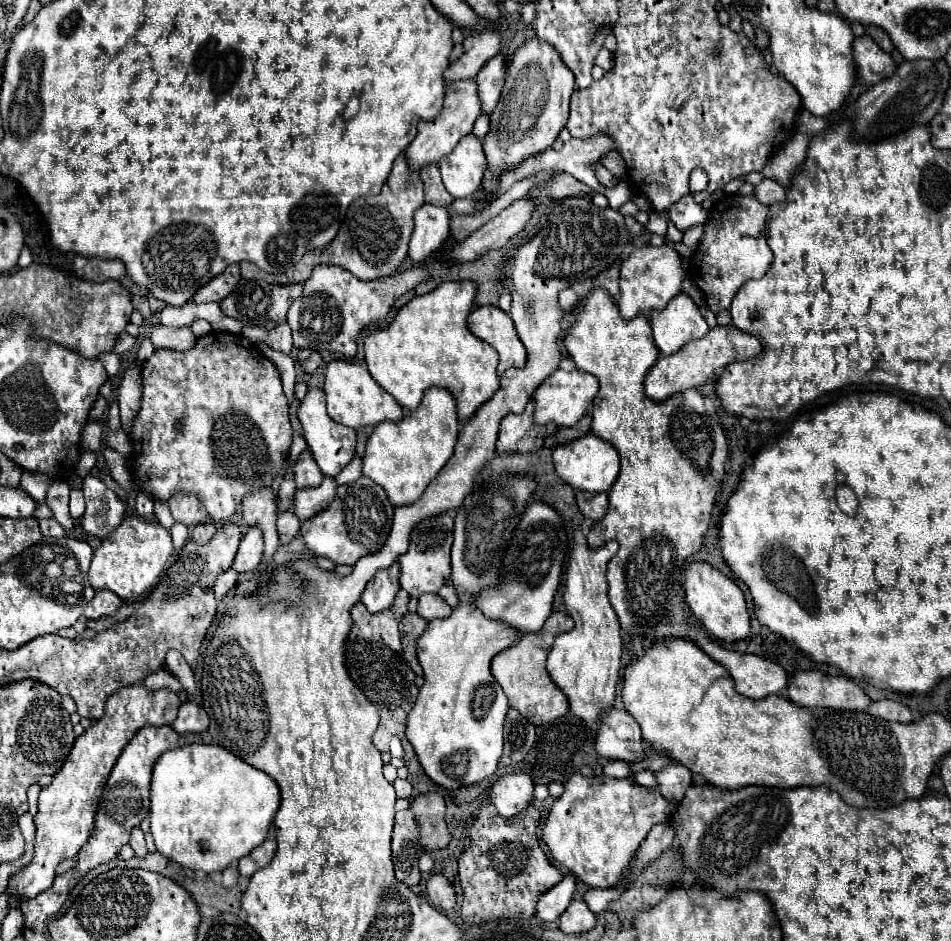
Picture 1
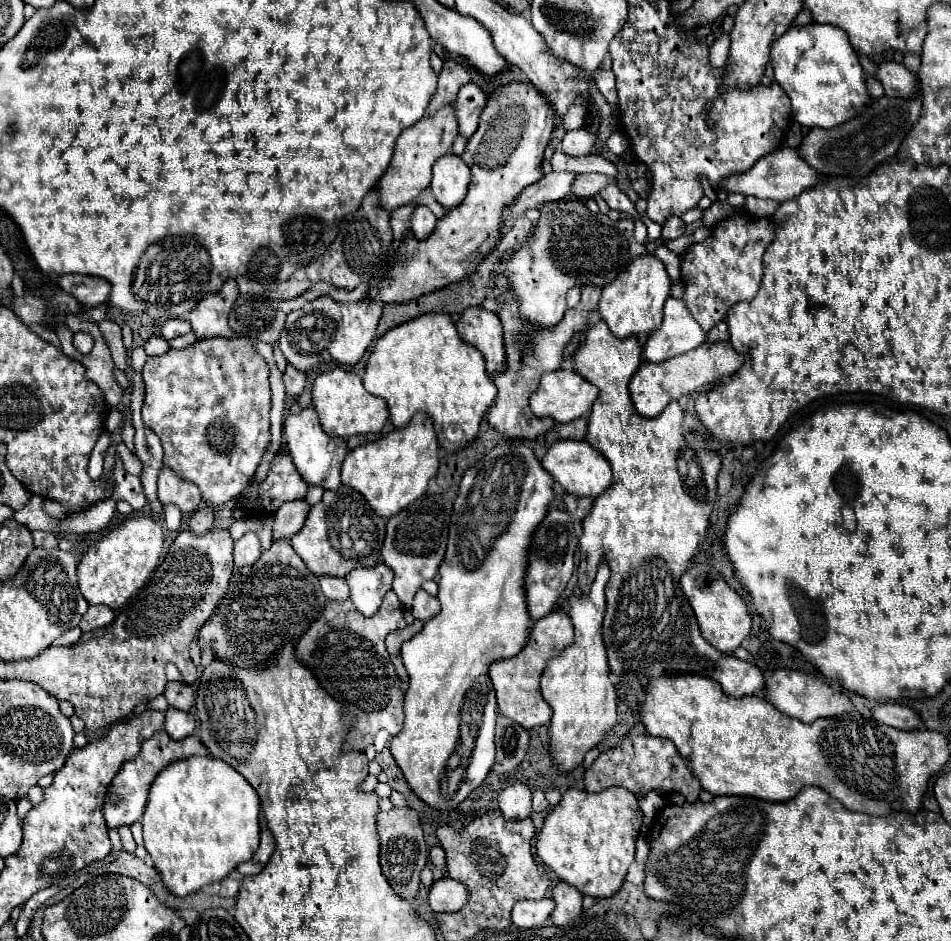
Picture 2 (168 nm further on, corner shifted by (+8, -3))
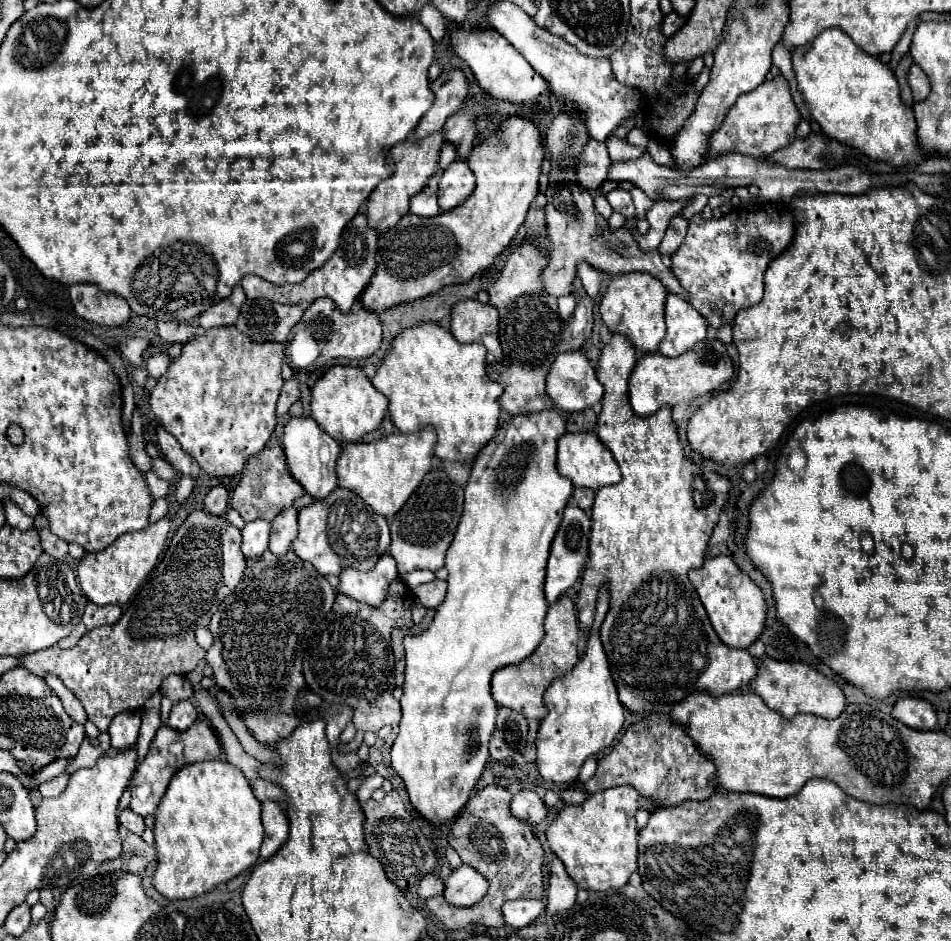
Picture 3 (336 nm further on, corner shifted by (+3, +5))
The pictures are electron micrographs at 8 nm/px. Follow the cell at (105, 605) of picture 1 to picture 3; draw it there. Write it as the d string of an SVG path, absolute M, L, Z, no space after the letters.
M88 601L82 623L86 625L86 629L94 629L100 625L112 625L120 619L120 607L118 605L92 605Z

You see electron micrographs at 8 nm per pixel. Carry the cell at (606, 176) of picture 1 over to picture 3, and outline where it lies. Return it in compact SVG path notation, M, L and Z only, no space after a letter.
M618 187L618 189L610 191L610 193L606 195L606 199L610 201L610 205L612 205L614 211L626 215L628 219L634 217L634 203L632 203L632 197L630 197L628 191L624 191L624 189Z

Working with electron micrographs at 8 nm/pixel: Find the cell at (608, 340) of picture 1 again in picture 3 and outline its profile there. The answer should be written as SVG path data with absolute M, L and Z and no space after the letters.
M612 333L610 343L602 347L596 367L598 381L606 389L602 411L598 415L598 439L612 451L614 459L618 461L622 481L614 487L598 489L594 497L590 557L578 593L578 621L584 625L584 605L594 601L596 589L604 581L610 581L610 611L602 623L600 637L618 687L620 703L626 705L632 713L640 713L648 709L652 711L658 703L678 703L696 689L704 689L716 697L734 693L736 689L748 685L752 677L756 677L756 661L746 649L732 649L718 639L698 599L698 593L688 579L688 571L702 567L704 563L708 539L728 499L728 477L714 471L704 471L700 465L684 457L678 427L672 419L670 407L663 407L649 417L640 417L632 411L628 401L628 377L634 365L634 345L626 337L620 337L620 333Z

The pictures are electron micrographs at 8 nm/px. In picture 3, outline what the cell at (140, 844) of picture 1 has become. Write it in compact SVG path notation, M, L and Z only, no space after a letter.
M130 809L120 811L120 823L122 823L122 825L124 825L124 829L126 829L126 831L130 831L130 833L142 835L142 831L144 831L144 819L142 819L140 815L132 813Z

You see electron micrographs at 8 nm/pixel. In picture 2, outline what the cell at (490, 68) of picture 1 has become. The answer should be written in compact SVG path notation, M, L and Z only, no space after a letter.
M467 83L455 99L455 117L459 123L459 135L469 139L479 125L479 115L485 109L487 97L479 85Z

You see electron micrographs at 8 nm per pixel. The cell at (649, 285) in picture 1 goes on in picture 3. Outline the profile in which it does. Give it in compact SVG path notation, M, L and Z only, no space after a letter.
M648 271L616 275L610 279L608 289L600 301L600 315L610 331L626 335L636 349L652 353L658 349L658 343L666 335L666 323L664 323L666 295L668 291L660 283L660 279L656 279Z

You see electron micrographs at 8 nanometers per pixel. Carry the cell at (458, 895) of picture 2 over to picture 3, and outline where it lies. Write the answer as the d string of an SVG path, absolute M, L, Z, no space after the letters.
M462 865L446 879L444 899L454 907L470 907L486 895L486 889L488 881L476 869Z

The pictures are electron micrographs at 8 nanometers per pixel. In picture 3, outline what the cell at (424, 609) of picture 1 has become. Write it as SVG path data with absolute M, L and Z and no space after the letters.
M432 581L432 583L424 583L416 589L414 593L416 601L422 603L426 609L436 609L444 597L446 597L446 581Z

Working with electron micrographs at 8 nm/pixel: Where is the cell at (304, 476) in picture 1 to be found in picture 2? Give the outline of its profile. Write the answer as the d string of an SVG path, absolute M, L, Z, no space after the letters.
M281 453L273 459L271 469L261 483L251 477L247 489L243 489L243 495L239 495L239 499L257 501L257 507L251 507L253 511L249 511L249 515L273 515L281 503L305 499L307 489L309 485L299 477L299 473L295 473L291 457L287 457L287 453Z

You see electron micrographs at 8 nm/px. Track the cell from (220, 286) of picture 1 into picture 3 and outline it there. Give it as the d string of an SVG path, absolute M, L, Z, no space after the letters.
M236 285L236 289L232 291L232 297L226 297L224 301L218 301L216 305L212 305L204 313L200 313L198 325L202 329L222 327L222 325L234 325L244 299L246 299L246 295L244 295L242 287Z

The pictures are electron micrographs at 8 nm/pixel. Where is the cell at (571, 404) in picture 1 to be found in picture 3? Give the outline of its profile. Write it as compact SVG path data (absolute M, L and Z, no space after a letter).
M582 351L560 353L546 377L546 393L562 411L582 411L604 397L594 367Z

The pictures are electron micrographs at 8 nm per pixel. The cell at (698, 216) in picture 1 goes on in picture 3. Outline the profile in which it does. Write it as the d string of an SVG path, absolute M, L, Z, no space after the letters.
M682 215L672 217L670 225L666 229L666 235L664 235L664 239L662 239L660 247L658 247L658 251L672 255L682 245L682 241L686 237L686 231L688 231L688 221Z

